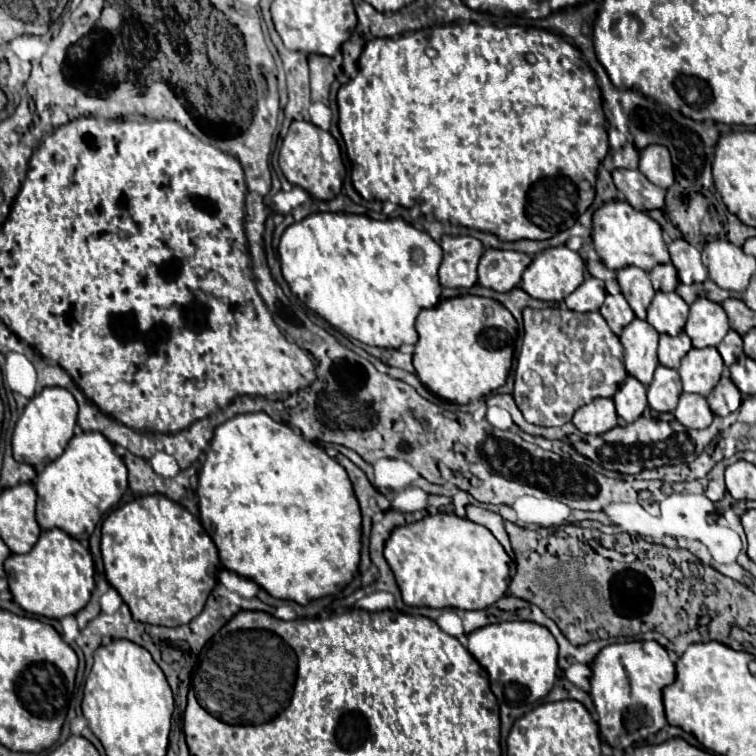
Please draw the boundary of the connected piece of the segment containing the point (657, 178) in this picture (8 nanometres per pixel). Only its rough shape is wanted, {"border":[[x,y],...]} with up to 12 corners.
{"border":[[662,146],[640,152],[638,168],[652,184],[670,188],[674,168]]}

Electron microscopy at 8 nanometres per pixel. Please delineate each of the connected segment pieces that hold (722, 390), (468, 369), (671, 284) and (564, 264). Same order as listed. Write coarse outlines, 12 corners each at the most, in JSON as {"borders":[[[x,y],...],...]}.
{"borders":[[[728,370],[714,386],[710,410],[728,416],[738,410],[742,394],[730,380]],[[466,294],[418,314],[412,362],[468,404],[506,382],[516,320]],[[660,264],[650,272],[652,286],[674,292],[678,274],[672,264]],[[546,248],[522,274],[536,300],[560,302],[584,282],[584,260]]]}

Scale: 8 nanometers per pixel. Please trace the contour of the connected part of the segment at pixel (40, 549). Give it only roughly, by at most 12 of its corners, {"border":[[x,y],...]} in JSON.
{"border":[[44,530],[4,562],[14,602],[60,620],[94,588],[90,552]]}

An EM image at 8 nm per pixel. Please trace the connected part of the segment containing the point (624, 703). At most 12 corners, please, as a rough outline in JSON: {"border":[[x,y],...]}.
{"border":[[618,642],[592,662],[602,738],[626,750],[666,726],[676,680],[658,642]]}

